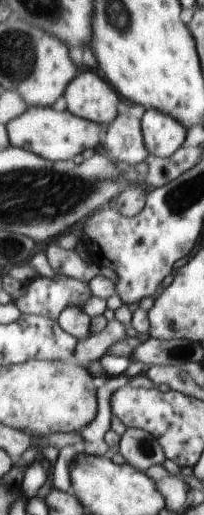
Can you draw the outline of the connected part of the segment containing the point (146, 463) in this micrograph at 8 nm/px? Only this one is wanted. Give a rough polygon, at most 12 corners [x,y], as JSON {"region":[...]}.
{"region":[[125,430],[118,452],[142,472],[166,460],[159,441]]}

